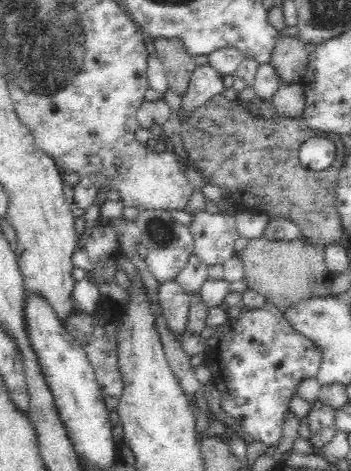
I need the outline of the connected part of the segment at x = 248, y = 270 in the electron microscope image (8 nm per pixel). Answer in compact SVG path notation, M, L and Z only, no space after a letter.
M262 236L249 239L239 256L247 288L263 293L267 302L273 303L282 312L300 300L332 293L334 274L327 268L324 247L309 243L302 237L291 241L267 240Z

